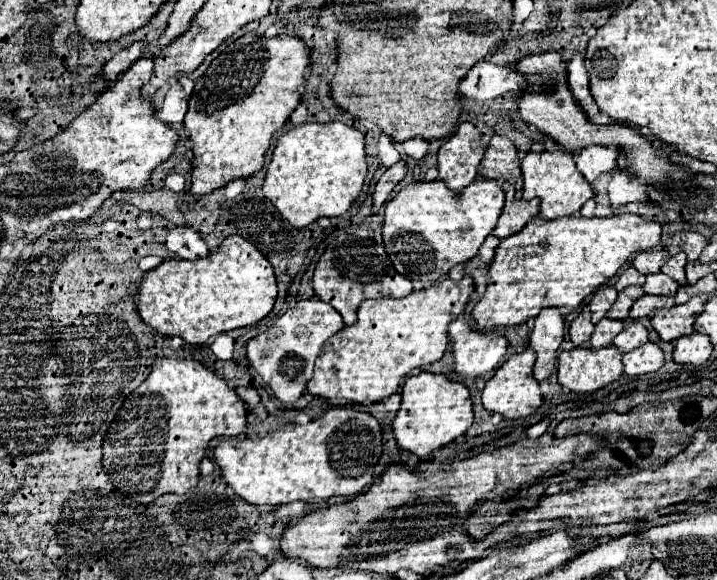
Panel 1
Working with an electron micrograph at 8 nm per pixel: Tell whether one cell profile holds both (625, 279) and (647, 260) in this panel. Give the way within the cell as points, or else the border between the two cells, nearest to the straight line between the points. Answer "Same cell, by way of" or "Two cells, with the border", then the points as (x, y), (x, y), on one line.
Two cells, with the border (629, 263), (632, 264), (632, 266), (635, 267), (637, 271), (639, 271), (639, 273), (643, 273), (643, 275), (646, 276)

